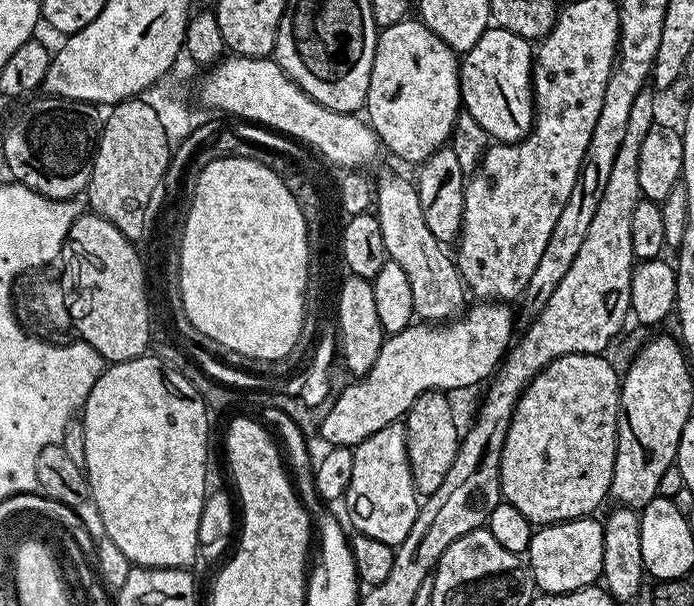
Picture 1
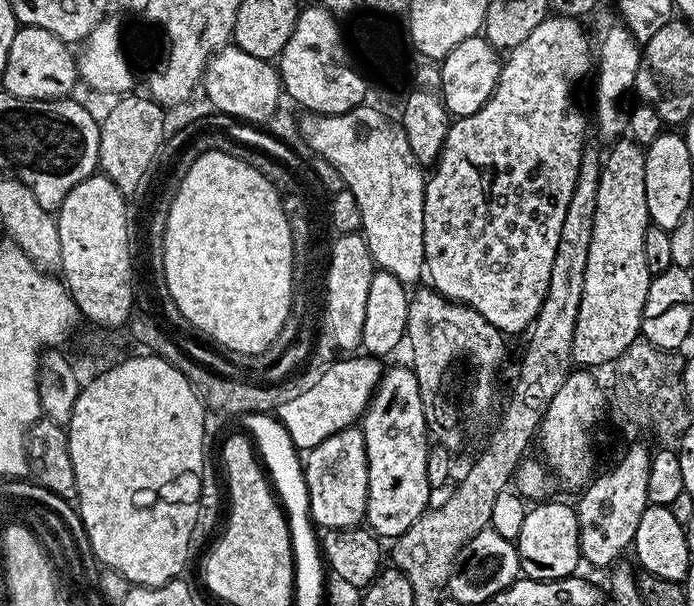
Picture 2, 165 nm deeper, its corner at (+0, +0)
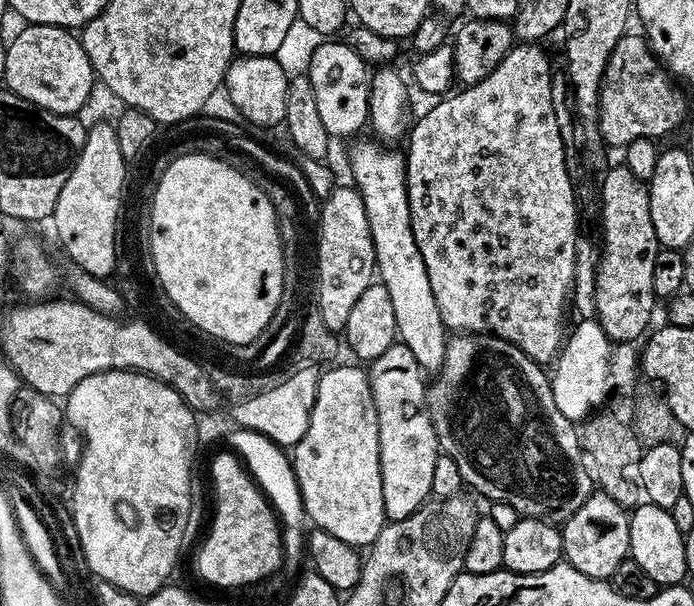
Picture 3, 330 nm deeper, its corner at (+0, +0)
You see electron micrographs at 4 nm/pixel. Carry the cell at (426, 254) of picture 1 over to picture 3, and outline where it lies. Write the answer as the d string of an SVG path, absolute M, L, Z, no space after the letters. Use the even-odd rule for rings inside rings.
M491 334L453 335L448 340L444 361L433 376L436 377L431 377L426 391L439 451L452 459L459 479L461 476L488 502L514 506L524 518L555 518L563 522L592 495L594 485L590 474L586 474L586 466L582 466L577 425L558 410L549 373L518 346Z

